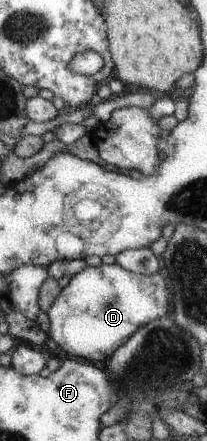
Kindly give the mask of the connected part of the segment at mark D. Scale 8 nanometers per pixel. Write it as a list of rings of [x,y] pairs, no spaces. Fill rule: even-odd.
[[[116,262],[85,266],[70,276],[68,284],[60,289],[46,310],[48,338],[69,356],[83,358],[87,363],[101,362],[109,358],[139,326],[165,316],[170,306],[169,294],[166,275],[162,271],[137,274]]]

